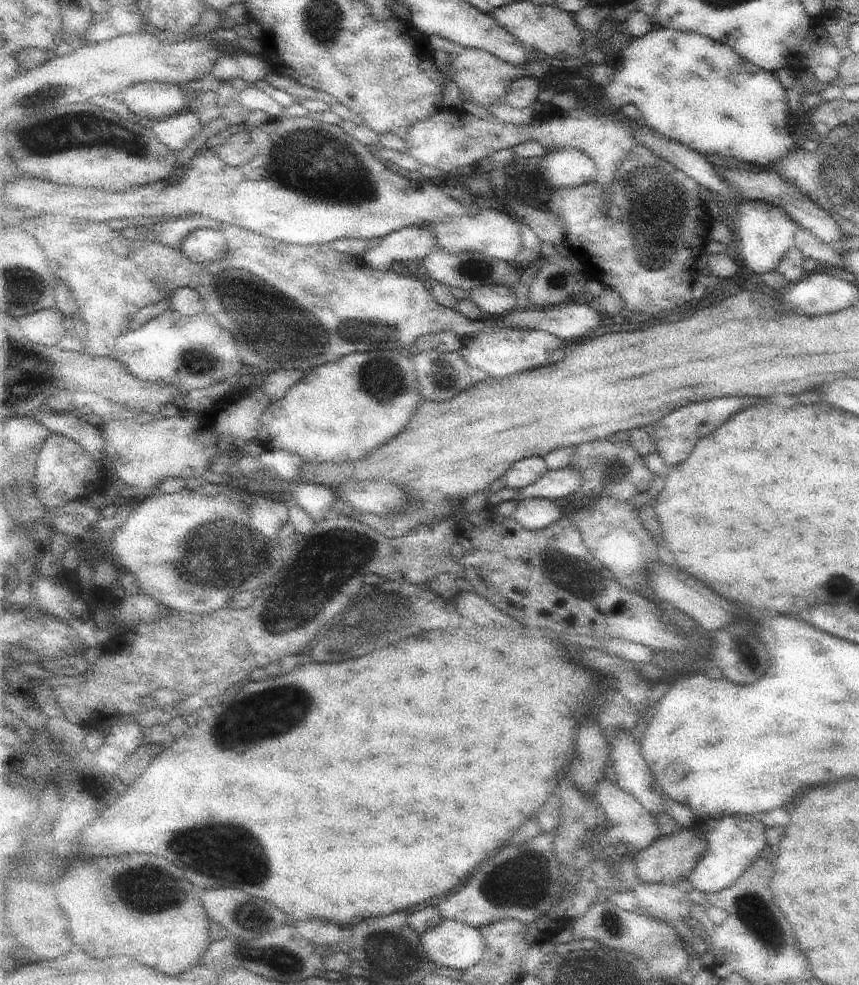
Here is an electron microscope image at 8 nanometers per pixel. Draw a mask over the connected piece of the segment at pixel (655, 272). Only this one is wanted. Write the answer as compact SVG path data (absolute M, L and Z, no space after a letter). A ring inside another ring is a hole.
M636 143L626 156L626 160L620 165L618 172L616 173L616 182L608 193L602 193L600 185L596 181L587 182L586 184L575 186L574 188L566 187L558 189L557 192L552 192L552 197L546 202L546 208L549 208L552 212L557 212L566 221L566 236L568 239L568 246L572 250L572 254L578 260L581 260L583 268L586 272L590 273L590 278L596 279L598 282L608 286L612 290L616 290L622 300L626 302L624 308L626 310L636 310L636 312L642 312L642 314L660 314L660 312L668 312L677 306L682 304L688 304L692 300L692 284L695 281L696 271L701 266L700 260L705 257L705 246L710 240L709 230L710 226L706 224L706 220L710 220L710 216L706 214L704 206L702 206L702 200L698 196L698 188L701 184L698 184L691 176L688 176L685 172L682 172L675 164L666 162L663 158L660 158L654 151L642 146L640 143Z

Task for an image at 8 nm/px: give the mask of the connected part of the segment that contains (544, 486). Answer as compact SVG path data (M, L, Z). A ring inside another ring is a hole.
M566 467L555 471L549 470L533 485L521 489L516 500L536 497L555 502L564 501L567 496L579 489L584 480L585 476L580 469Z

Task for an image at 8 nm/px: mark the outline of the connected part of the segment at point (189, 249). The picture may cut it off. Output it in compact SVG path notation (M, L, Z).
M198 227L186 235L179 249L186 260L210 264L227 255L227 242L219 230Z

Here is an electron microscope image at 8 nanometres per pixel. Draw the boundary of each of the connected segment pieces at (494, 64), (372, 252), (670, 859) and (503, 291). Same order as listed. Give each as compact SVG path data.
M466 47L453 58L453 63L449 72L449 78L456 81L464 101L472 101L488 109L496 103L504 103L505 96L510 90L514 80L529 76L540 78L548 72L550 66L545 61L545 56L538 56L530 66L520 65L519 67L494 56L488 51Z
M404 227L377 241L365 254L365 262L378 270L392 269L394 262L423 260L436 246L433 231L426 227Z
M684 827L680 828L677 833L660 836L647 849L634 854L633 859L642 883L678 886L682 879L687 879L691 875L706 851L707 842L700 837L699 833Z
M482 284L470 292L470 298L484 315L501 317L517 307L516 293L512 287Z

